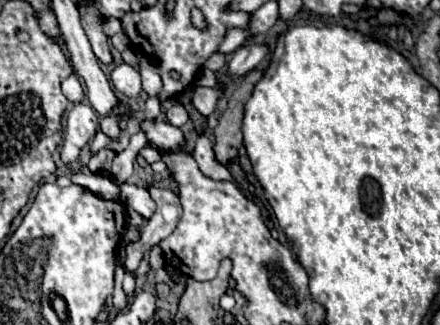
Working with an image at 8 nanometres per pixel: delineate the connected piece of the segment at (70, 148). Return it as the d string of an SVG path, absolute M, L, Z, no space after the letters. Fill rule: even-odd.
M76 103L70 109L66 121L66 137L60 151L62 163L70 165L78 161L80 151L88 145L88 141L92 141L96 131L98 131L98 113L88 103Z

